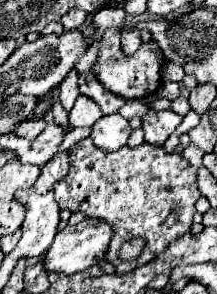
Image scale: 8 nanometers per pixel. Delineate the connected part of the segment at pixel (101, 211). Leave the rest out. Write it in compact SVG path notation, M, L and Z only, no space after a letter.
M87 138L71 148L69 156L71 170L55 184L55 200L59 208L103 218L113 226L115 236L107 252L107 258L113 264L119 264L119 248L127 240L135 236L145 240L143 252L131 262L121 260L117 272L133 272L135 268L151 262L169 246L171 240L189 232L195 202L201 192L197 186L197 168L191 166L181 152L165 152L165 148L143 142L137 148L123 146L117 152L105 154L95 148L91 138Z

